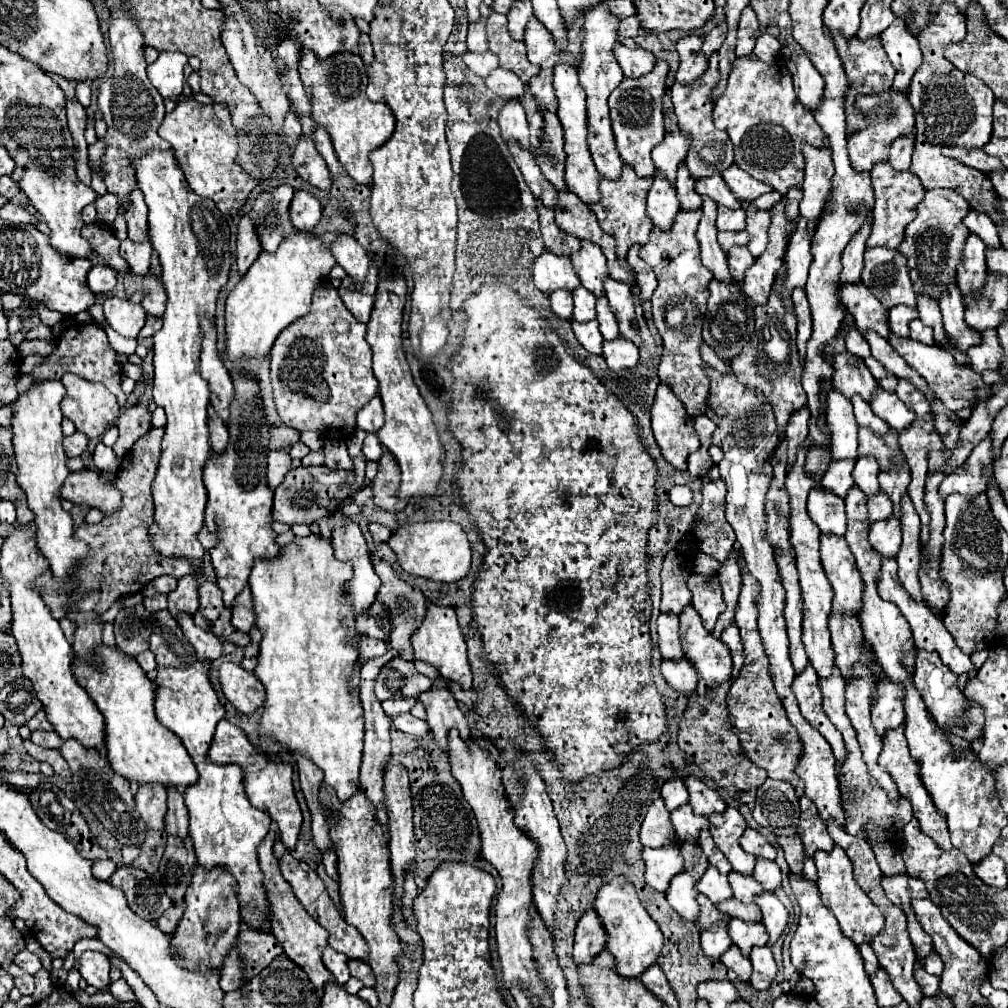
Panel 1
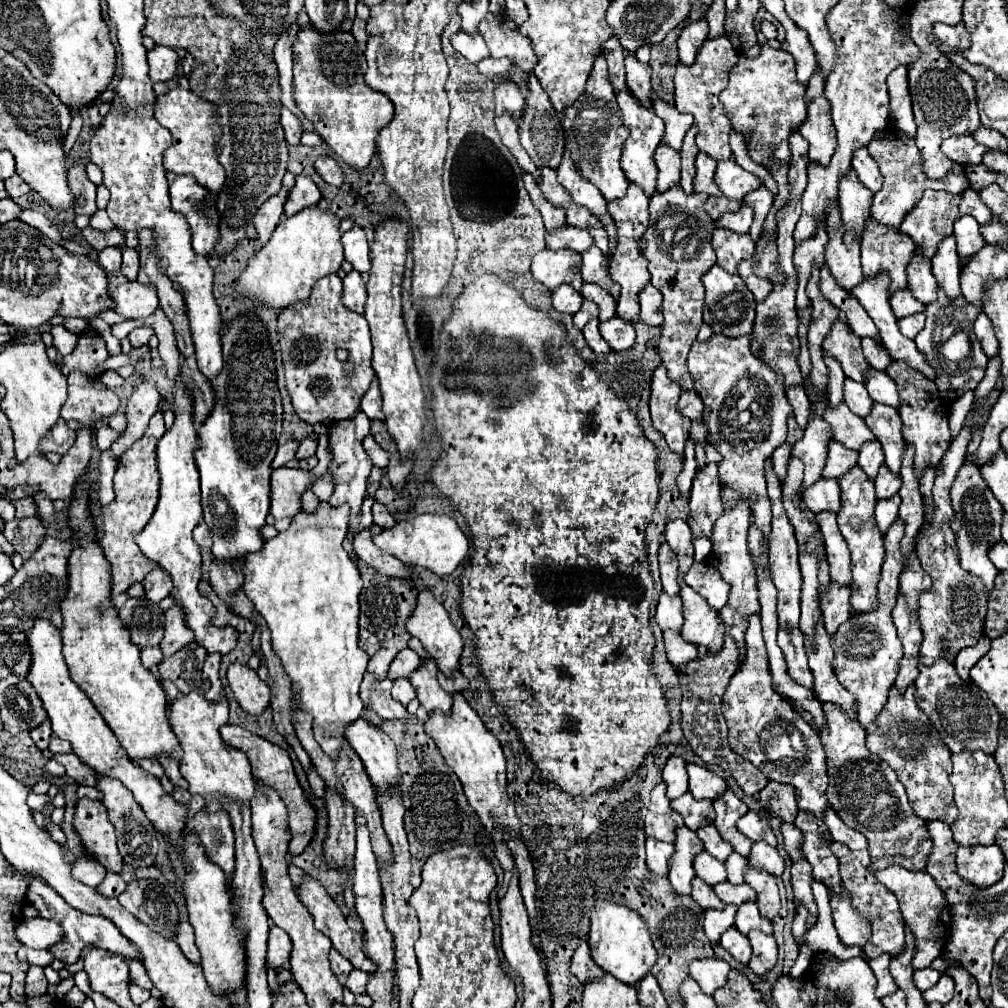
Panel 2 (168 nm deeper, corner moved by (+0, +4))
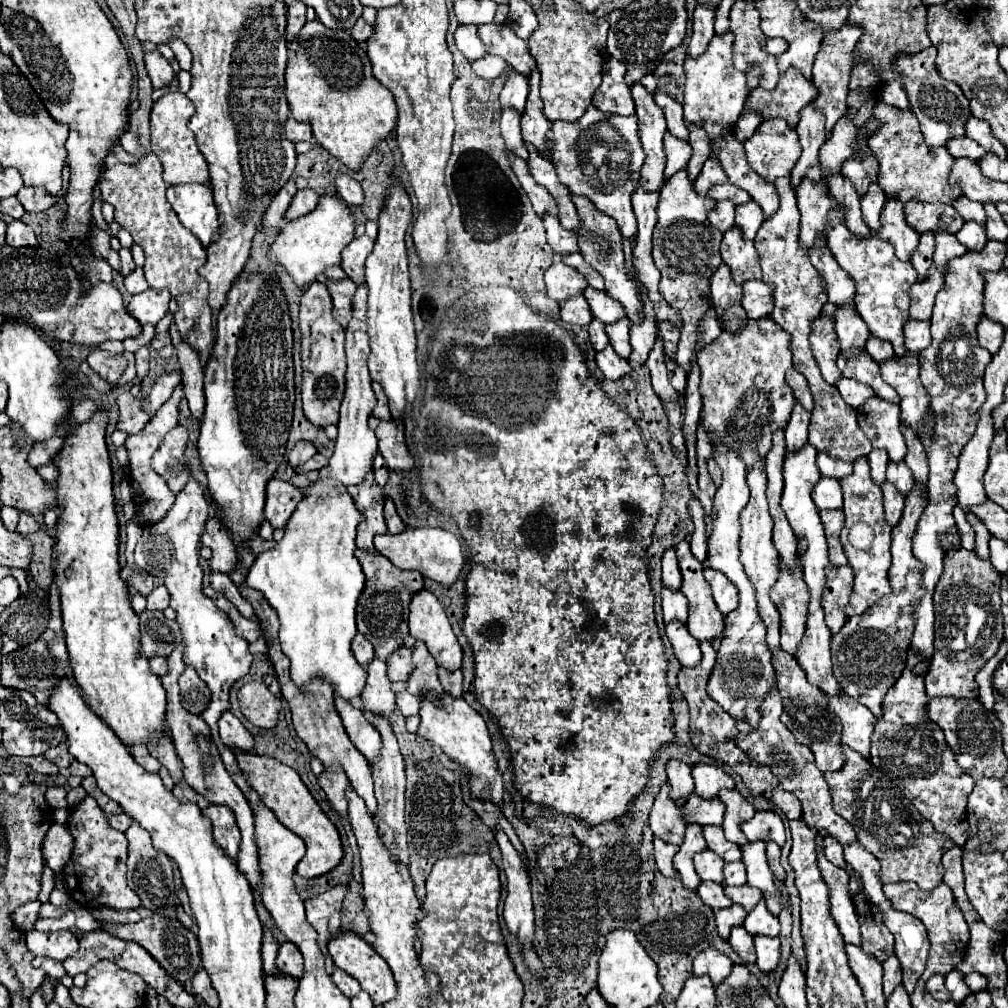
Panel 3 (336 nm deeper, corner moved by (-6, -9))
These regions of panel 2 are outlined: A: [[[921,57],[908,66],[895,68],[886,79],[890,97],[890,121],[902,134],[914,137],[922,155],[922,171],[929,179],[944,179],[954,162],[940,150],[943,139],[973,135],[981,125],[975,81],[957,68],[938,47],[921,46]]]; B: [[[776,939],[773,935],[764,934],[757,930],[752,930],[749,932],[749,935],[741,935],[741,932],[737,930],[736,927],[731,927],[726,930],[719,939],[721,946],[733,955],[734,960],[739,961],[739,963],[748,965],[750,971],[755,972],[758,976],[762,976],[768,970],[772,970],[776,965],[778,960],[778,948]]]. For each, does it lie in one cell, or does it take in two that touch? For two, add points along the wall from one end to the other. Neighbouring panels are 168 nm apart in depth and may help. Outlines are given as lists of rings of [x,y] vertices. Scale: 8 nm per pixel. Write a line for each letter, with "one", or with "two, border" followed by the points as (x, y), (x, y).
A: two, border (908, 66), (907, 82), (915, 122), (914, 136)
B: two, border (747, 935), (746, 937), (751, 946), (751, 956), (748, 964)

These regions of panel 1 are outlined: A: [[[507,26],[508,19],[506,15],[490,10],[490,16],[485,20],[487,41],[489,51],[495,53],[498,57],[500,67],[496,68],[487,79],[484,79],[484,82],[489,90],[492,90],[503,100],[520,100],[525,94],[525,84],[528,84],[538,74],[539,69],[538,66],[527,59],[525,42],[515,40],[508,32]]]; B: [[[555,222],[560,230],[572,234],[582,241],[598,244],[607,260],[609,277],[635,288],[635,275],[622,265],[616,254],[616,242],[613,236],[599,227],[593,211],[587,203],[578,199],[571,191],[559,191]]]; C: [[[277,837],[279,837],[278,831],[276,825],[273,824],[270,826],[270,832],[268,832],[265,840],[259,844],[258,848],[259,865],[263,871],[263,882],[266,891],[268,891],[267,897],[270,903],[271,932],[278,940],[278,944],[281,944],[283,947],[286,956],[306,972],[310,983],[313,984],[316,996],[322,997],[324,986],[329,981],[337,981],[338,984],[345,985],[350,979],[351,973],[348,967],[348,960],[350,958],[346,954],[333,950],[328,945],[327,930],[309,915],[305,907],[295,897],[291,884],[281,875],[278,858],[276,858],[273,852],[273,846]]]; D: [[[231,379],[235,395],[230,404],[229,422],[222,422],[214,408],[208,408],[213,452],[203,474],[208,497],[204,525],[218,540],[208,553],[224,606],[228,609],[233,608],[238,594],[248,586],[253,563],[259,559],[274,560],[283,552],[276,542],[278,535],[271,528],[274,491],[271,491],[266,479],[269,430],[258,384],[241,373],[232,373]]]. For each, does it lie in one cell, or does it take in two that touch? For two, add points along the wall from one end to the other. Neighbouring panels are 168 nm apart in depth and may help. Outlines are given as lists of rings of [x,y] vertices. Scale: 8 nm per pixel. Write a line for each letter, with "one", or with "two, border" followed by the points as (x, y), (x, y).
A: two, border (499, 67), (512, 71), (524, 84)
B: one
C: two, border (327, 944), (322, 949), (321, 959), (334, 980)
D: two, border (227, 424), (228, 442), (225, 450), (220, 454), (212, 455)

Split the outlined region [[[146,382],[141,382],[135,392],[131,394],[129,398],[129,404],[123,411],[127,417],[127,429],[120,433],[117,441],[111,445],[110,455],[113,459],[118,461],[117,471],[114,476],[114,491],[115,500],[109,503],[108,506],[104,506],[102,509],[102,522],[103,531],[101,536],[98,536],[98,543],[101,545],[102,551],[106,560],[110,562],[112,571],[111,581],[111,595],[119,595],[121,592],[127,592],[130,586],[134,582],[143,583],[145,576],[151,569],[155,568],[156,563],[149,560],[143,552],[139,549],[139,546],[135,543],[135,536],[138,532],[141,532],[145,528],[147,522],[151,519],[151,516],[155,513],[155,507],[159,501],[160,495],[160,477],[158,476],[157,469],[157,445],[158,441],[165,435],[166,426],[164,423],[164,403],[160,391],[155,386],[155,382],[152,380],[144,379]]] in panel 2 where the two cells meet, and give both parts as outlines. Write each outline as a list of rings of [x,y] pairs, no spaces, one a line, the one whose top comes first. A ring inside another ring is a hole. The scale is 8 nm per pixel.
[[[144,379],[135,392],[129,398],[129,404],[123,411],[127,417],[127,429],[120,433],[117,441],[111,445],[110,455],[118,460],[123,453],[133,445],[133,441],[138,440],[148,428],[150,418],[159,409],[159,403],[163,399],[160,391],[152,380]]]
[[[162,399],[159,409],[150,418],[145,433],[138,440],[133,441],[133,445],[126,449],[117,460],[118,466],[113,480],[116,497],[108,506],[102,508],[103,534],[98,536],[98,543],[104,551],[106,560],[110,562],[112,596],[127,592],[134,582],[143,583],[145,576],[156,565],[141,552],[135,543],[135,536],[145,528],[155,513],[155,507],[159,501],[160,477],[157,469],[157,445],[166,432],[164,403],[165,400]]]

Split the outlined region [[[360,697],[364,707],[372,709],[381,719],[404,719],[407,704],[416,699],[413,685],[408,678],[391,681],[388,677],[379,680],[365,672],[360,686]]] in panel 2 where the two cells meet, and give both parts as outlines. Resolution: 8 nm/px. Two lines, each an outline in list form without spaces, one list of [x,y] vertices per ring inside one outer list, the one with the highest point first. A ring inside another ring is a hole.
[[[365,672],[360,686],[360,697],[364,707],[372,709],[381,719],[404,719],[406,706],[392,698],[392,681],[388,677],[379,680],[375,675]]]
[[[401,678],[392,681],[391,694],[392,698],[394,698],[396,702],[399,702],[402,706],[406,707],[409,702],[412,702],[413,699],[416,699],[416,693],[413,685],[409,683],[408,678]]]

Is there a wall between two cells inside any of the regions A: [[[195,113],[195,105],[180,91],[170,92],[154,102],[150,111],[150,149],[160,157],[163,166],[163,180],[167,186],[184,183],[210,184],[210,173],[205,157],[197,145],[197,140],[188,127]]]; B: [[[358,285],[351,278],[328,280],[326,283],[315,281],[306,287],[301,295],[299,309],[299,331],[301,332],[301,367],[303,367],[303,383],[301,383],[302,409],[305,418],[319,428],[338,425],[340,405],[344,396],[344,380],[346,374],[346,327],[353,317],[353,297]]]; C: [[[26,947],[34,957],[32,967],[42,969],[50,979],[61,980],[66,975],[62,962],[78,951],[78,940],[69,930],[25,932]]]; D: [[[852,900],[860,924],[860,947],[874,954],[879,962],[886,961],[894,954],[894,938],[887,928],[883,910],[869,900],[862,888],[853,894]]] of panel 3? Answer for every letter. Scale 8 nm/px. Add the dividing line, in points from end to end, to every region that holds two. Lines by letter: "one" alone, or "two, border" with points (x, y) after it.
A: one
B: two, border (326, 283), (332, 298), (332, 316), (345, 328)
C: two, border (34, 958), (36, 956), (47, 956), (61, 962)
D: one

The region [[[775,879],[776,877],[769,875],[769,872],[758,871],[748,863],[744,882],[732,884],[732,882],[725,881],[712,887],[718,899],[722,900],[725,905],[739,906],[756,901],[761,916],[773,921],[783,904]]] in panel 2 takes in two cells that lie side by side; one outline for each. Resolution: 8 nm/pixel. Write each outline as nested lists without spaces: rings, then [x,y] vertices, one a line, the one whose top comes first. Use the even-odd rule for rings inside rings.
[[[748,863],[745,871],[744,882],[749,884],[753,891],[757,892],[759,913],[766,919],[773,921],[778,916],[783,900],[780,899],[776,877],[769,875],[769,872],[758,871],[752,864]]]
[[[722,882],[712,886],[718,899],[722,900],[725,905],[733,904],[739,906],[750,901],[757,901],[757,892],[749,887],[749,884],[732,884],[732,882]]]

